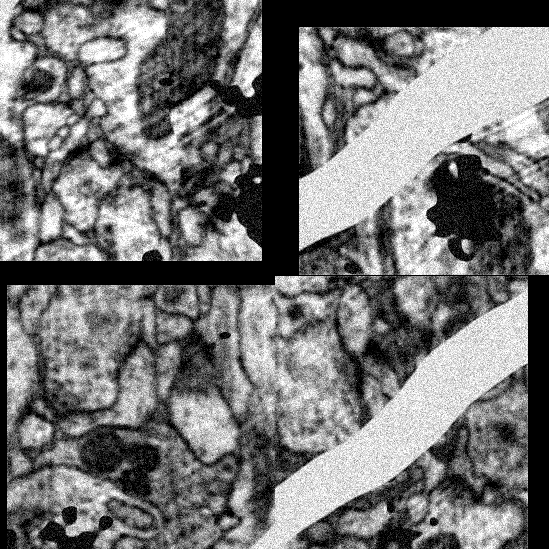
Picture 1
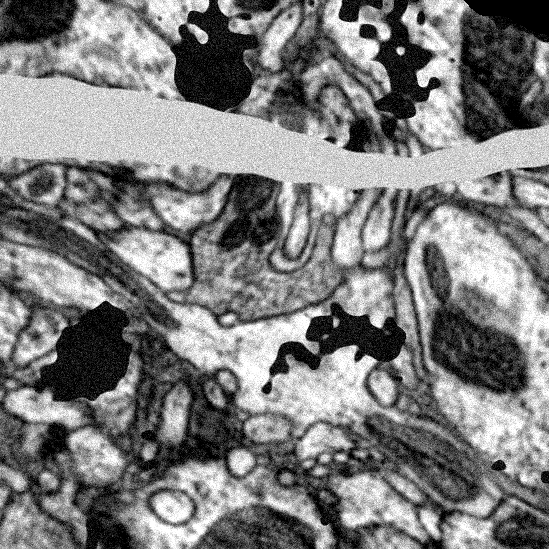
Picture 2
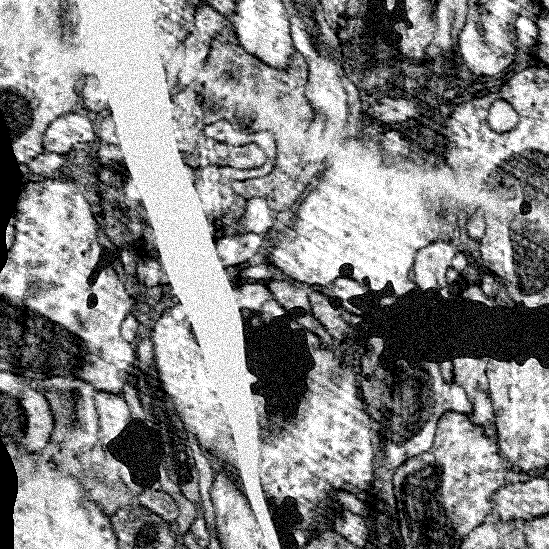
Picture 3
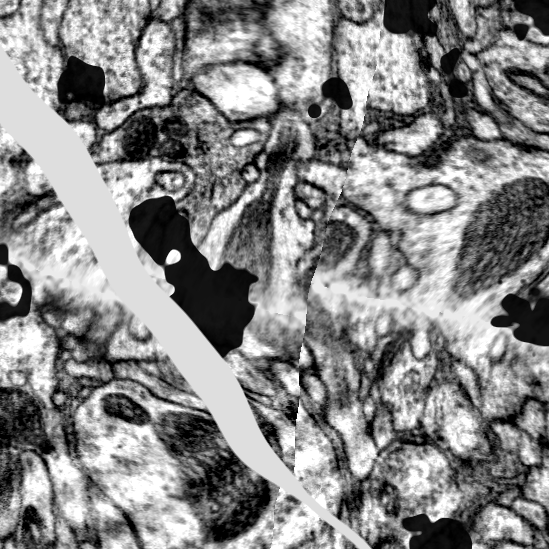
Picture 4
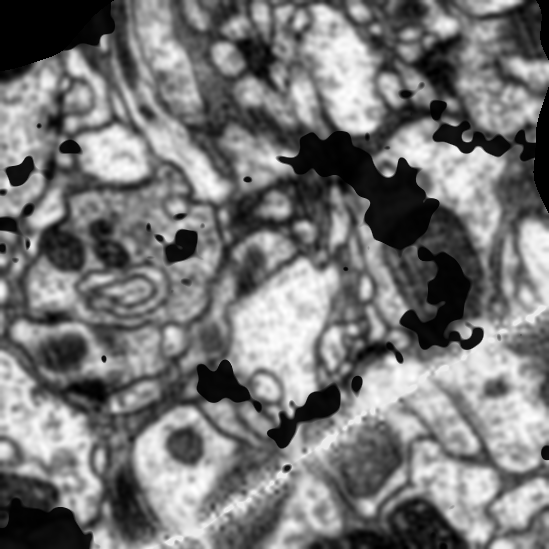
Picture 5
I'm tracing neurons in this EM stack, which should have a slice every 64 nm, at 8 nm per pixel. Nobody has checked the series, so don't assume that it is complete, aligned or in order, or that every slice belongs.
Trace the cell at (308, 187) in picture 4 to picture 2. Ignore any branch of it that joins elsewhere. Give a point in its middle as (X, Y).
(214, 394)

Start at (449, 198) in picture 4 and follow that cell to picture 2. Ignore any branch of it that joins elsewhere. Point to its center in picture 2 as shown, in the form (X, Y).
(240, 463)

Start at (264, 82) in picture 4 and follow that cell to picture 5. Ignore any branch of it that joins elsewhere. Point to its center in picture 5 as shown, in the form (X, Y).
(113, 151)

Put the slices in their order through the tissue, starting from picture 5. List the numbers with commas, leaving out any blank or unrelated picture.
5, 3, 2, 1, 4

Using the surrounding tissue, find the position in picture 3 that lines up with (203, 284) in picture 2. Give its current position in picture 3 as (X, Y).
(281, 86)

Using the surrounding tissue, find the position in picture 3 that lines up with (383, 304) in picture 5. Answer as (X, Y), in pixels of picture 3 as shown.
(489, 240)

